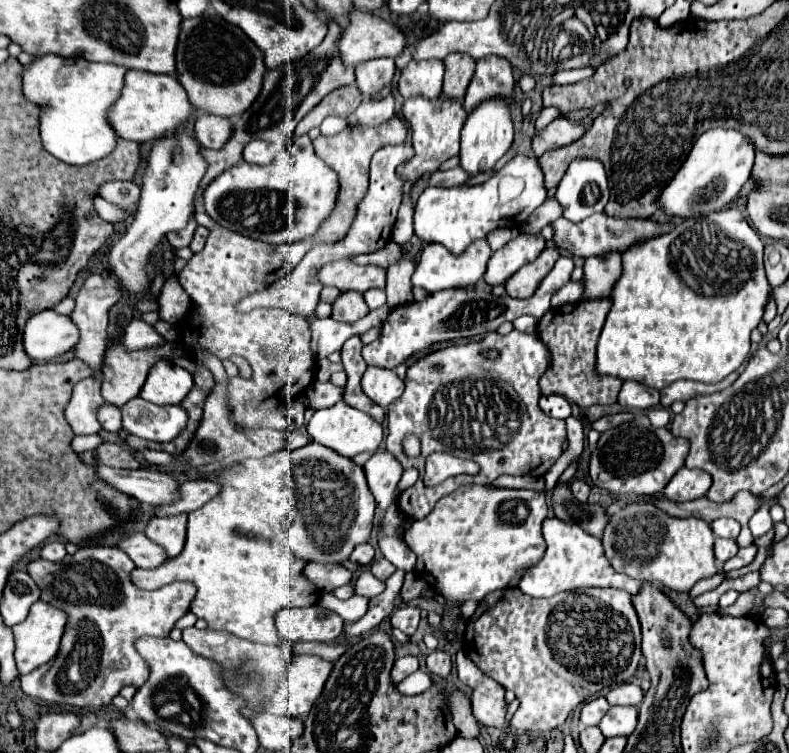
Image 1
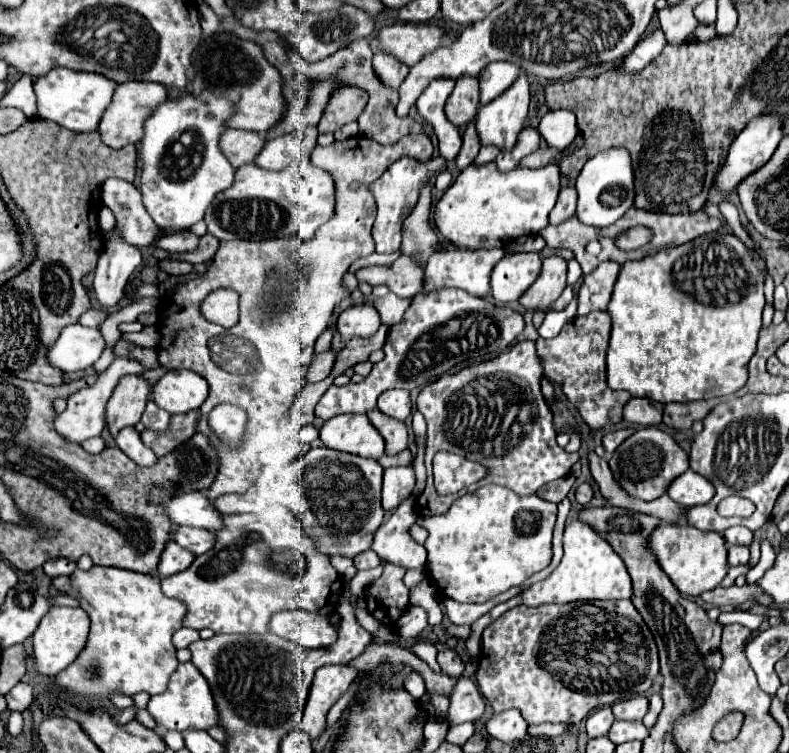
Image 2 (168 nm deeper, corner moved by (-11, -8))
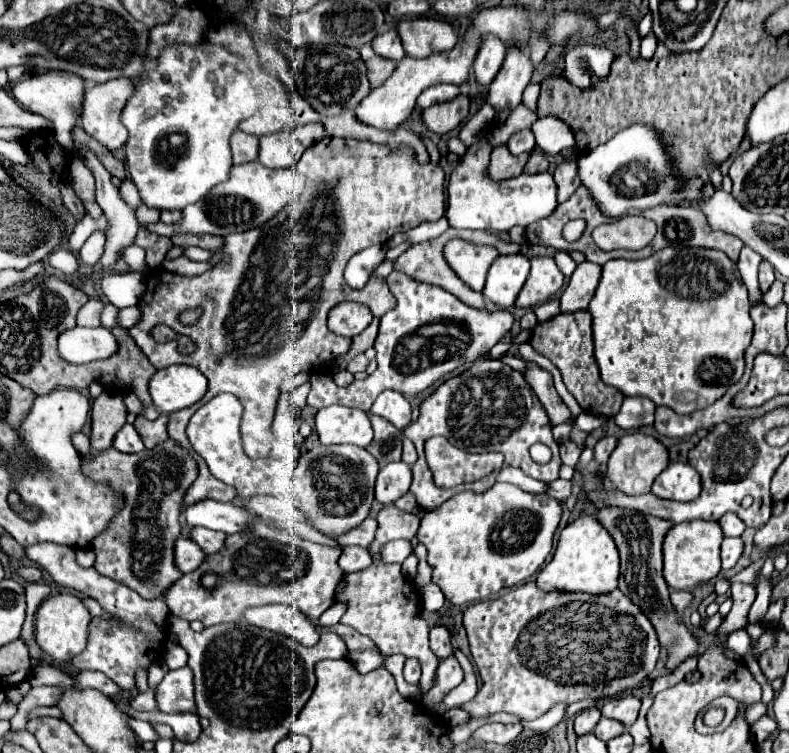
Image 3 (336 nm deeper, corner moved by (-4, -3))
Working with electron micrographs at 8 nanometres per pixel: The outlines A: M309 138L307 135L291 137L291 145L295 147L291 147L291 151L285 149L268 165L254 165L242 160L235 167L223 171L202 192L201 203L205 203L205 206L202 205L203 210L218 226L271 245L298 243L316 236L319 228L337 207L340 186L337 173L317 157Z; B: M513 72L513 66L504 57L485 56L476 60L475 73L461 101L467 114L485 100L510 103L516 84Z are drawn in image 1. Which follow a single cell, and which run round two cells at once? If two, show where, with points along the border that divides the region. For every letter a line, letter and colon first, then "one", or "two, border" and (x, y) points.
A: one
B: one

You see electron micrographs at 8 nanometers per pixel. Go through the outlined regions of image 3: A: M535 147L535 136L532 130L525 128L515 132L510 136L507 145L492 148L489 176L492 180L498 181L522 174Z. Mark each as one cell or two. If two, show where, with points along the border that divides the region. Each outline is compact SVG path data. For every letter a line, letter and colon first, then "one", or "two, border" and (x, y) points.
A: two, border (506, 145), (512, 154), (528, 149), (531, 150)

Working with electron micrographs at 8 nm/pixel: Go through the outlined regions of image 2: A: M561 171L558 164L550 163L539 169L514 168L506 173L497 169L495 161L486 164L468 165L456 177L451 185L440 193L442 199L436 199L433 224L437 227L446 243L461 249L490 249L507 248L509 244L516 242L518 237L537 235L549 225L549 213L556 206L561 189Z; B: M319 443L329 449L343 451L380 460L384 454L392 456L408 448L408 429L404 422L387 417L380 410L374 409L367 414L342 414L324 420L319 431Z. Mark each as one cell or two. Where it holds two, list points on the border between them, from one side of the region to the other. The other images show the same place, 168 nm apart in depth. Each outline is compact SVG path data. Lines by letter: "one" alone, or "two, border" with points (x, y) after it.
A: one
B: two, border (367, 413), (367, 419), (383, 439), (383, 451), (385, 453)

